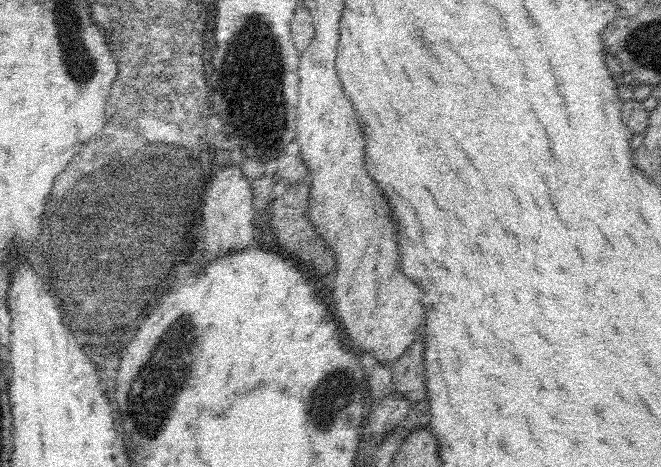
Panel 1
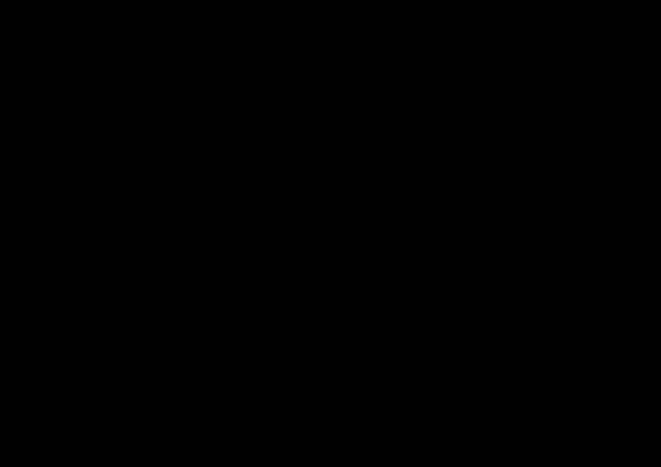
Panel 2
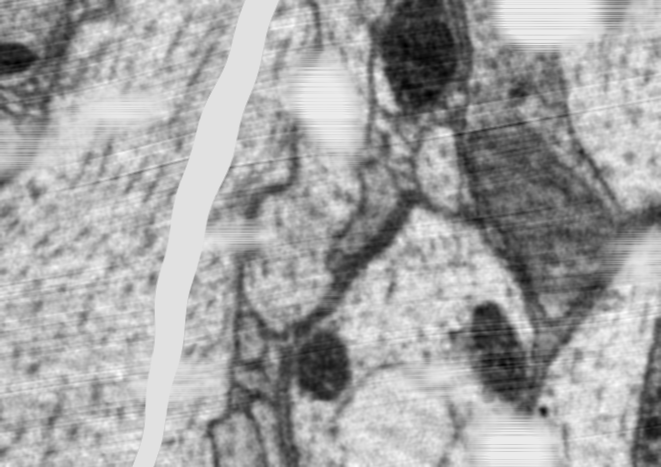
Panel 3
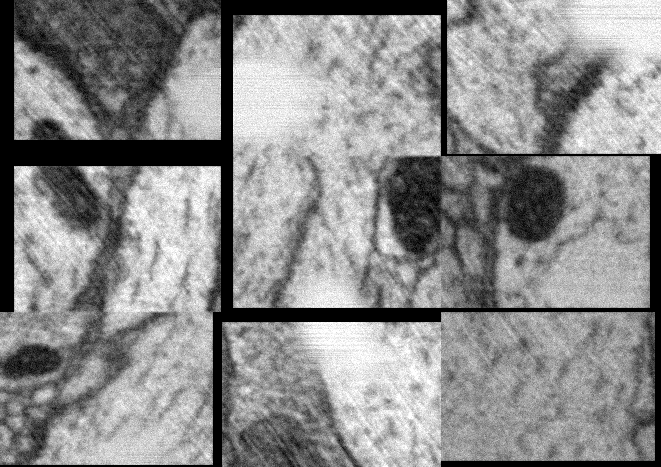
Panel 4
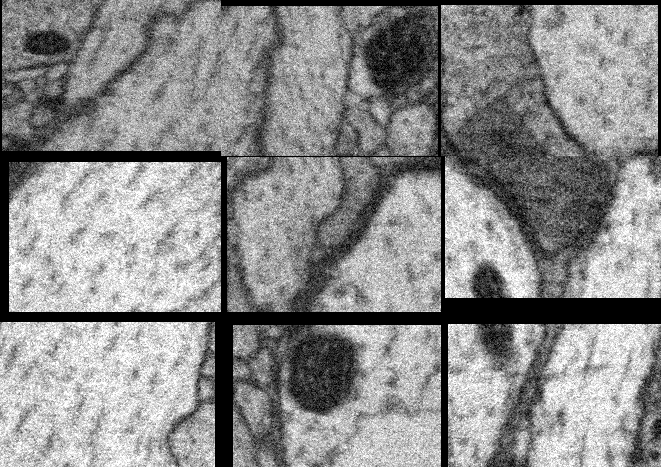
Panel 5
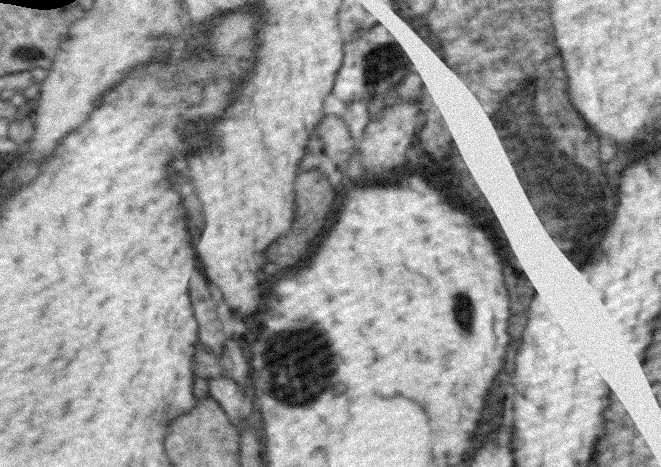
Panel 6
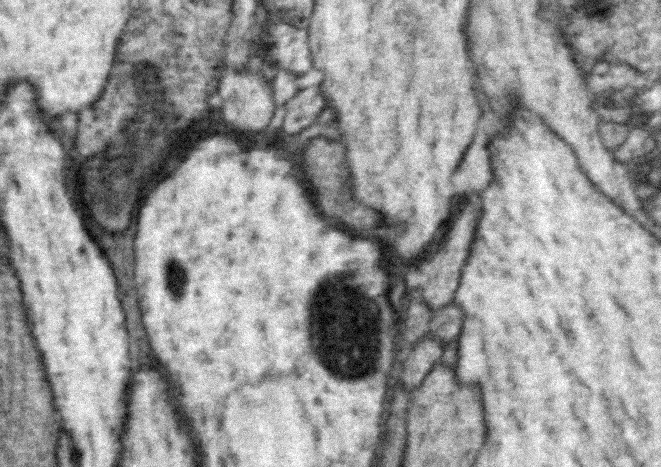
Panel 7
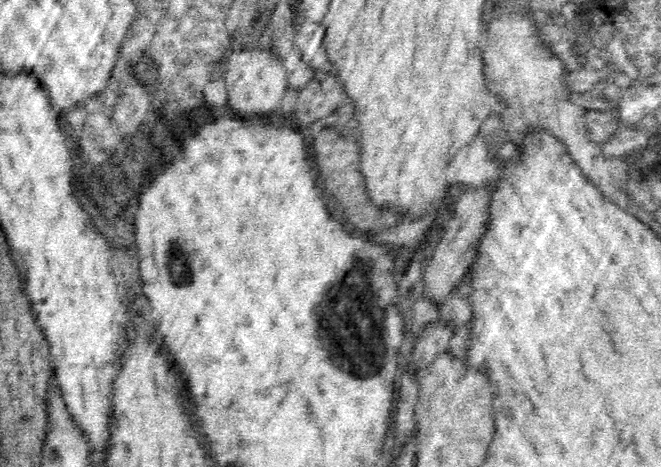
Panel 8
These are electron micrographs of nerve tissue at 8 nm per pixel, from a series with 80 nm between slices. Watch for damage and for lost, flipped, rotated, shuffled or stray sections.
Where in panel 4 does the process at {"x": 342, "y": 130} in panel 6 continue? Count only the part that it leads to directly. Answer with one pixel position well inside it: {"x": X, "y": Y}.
{"x": 394, "y": 300}

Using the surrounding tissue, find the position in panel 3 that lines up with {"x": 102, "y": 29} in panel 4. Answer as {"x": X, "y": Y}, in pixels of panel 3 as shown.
{"x": 552, "y": 209}

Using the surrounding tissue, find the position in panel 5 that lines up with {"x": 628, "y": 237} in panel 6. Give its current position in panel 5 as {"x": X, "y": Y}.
{"x": 621, "y": 212}

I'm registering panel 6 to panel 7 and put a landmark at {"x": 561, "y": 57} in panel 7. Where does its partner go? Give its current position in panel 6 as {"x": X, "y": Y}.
{"x": 79, "y": 60}

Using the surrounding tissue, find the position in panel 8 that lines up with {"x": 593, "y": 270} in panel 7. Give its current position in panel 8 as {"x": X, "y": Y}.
{"x": 596, "y": 267}

